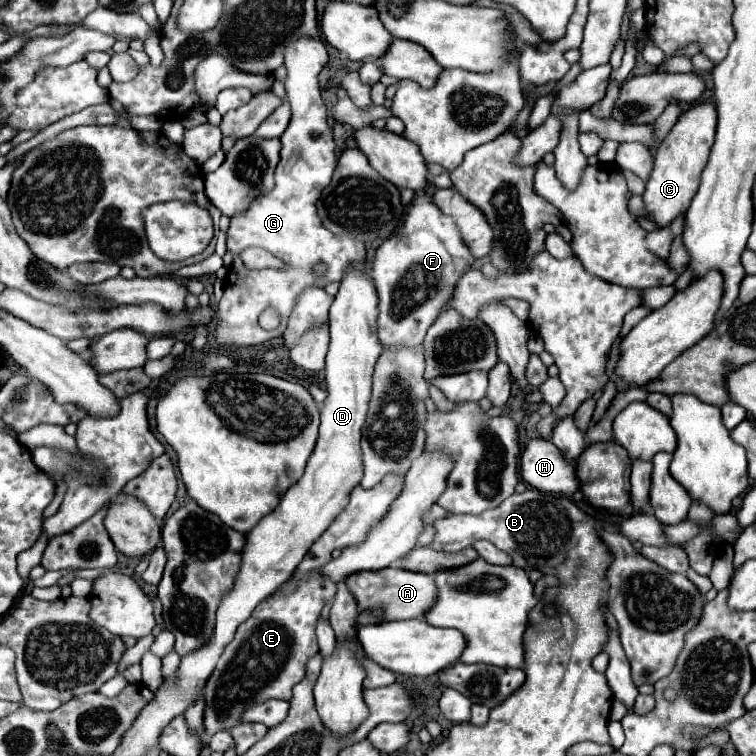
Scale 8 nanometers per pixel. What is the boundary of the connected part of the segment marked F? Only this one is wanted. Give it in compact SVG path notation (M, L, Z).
M430 197L414 199L398 233L386 239L374 257L372 279L378 293L378 339L382 347L418 347L428 327L442 313L458 277L472 263L474 257L462 245L454 221L436 209Z

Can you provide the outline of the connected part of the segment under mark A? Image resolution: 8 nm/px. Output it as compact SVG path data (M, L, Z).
M386 567L382 571L366 571L366 573L354 573L354 577L348 577L344 581L348 589L354 593L358 599L360 609L374 609L374 607L384 607L386 619L396 621L396 619L412 619L412 617L424 617L436 603L438 591L432 575L426 573L416 573L408 571L402 567Z

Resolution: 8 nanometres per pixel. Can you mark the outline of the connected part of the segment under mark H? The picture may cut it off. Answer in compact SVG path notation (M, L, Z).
M530 439L522 451L522 479L538 491L544 493L564 493L572 495L578 491L578 477L576 477L576 461L568 461L560 449L552 441L544 439Z

